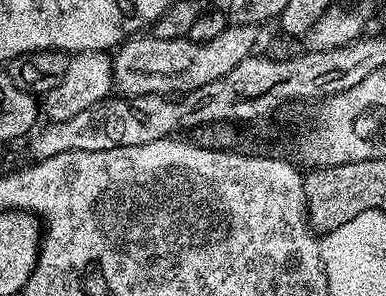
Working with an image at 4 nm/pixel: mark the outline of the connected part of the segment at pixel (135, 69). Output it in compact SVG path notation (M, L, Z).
M253 24L228 26L216 38L208 42L196 42L189 38L154 39L150 34L139 34L126 41L113 53L114 85L126 98L144 94L160 94L173 97L175 94L194 92L216 78L224 78L244 58L255 51L254 43L258 40L259 29Z

